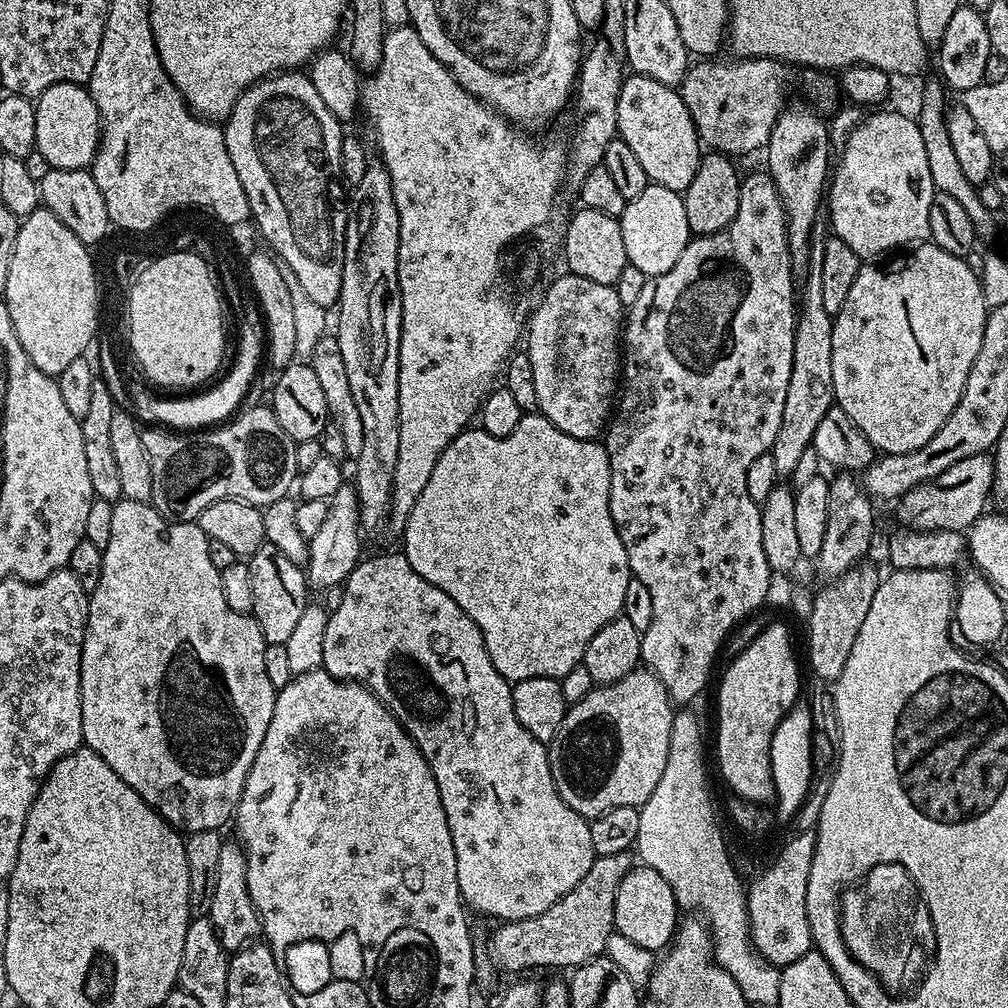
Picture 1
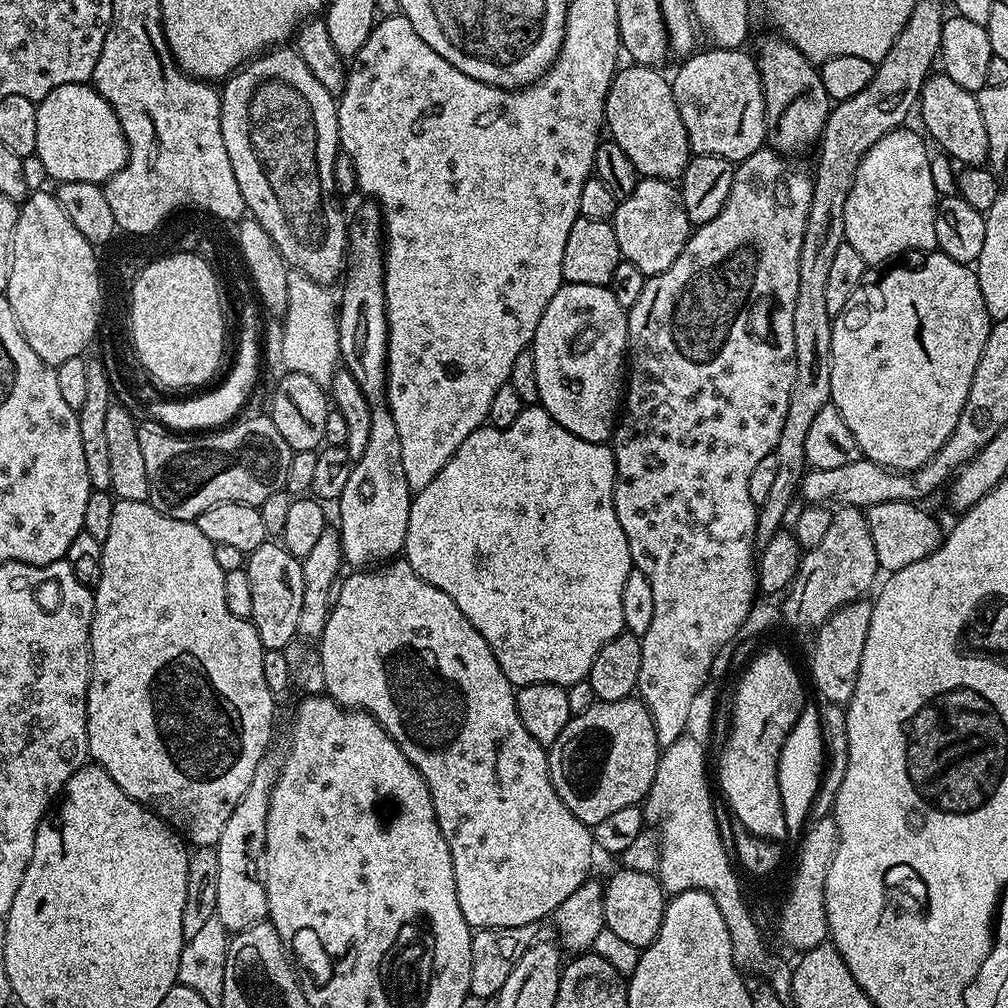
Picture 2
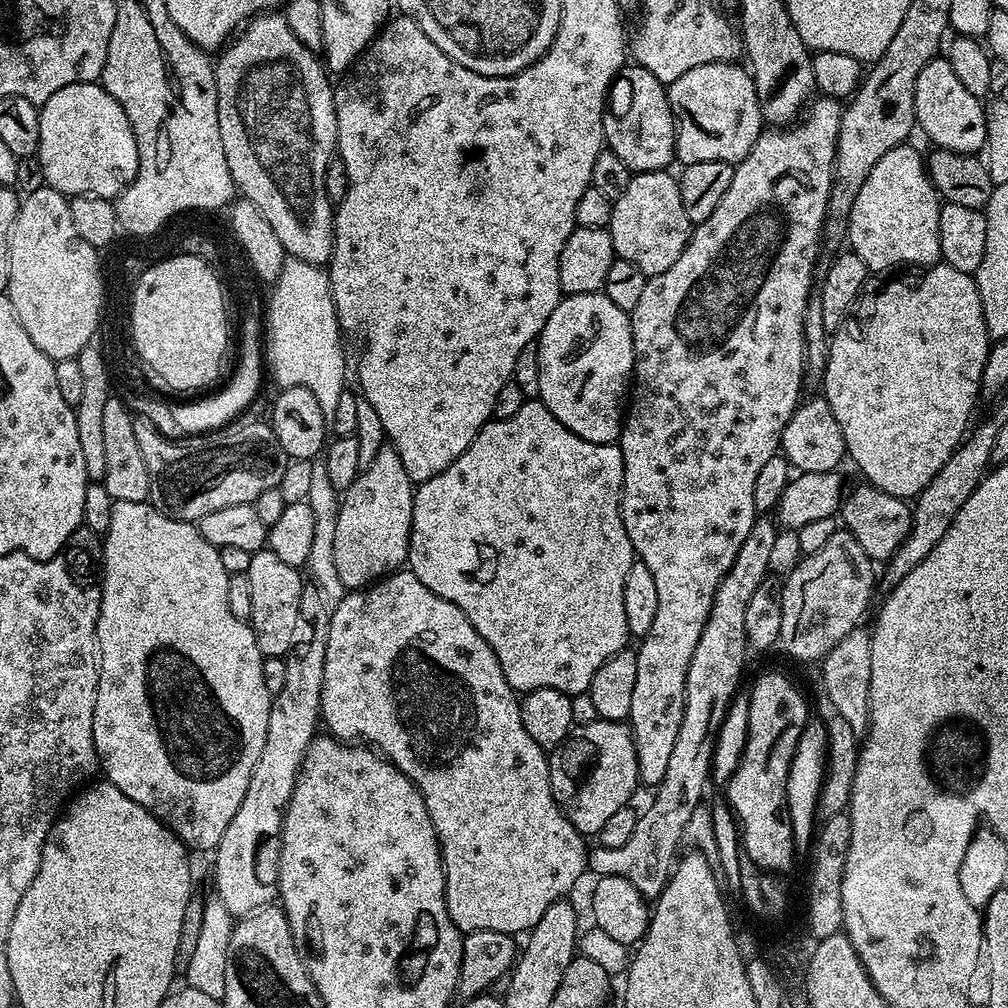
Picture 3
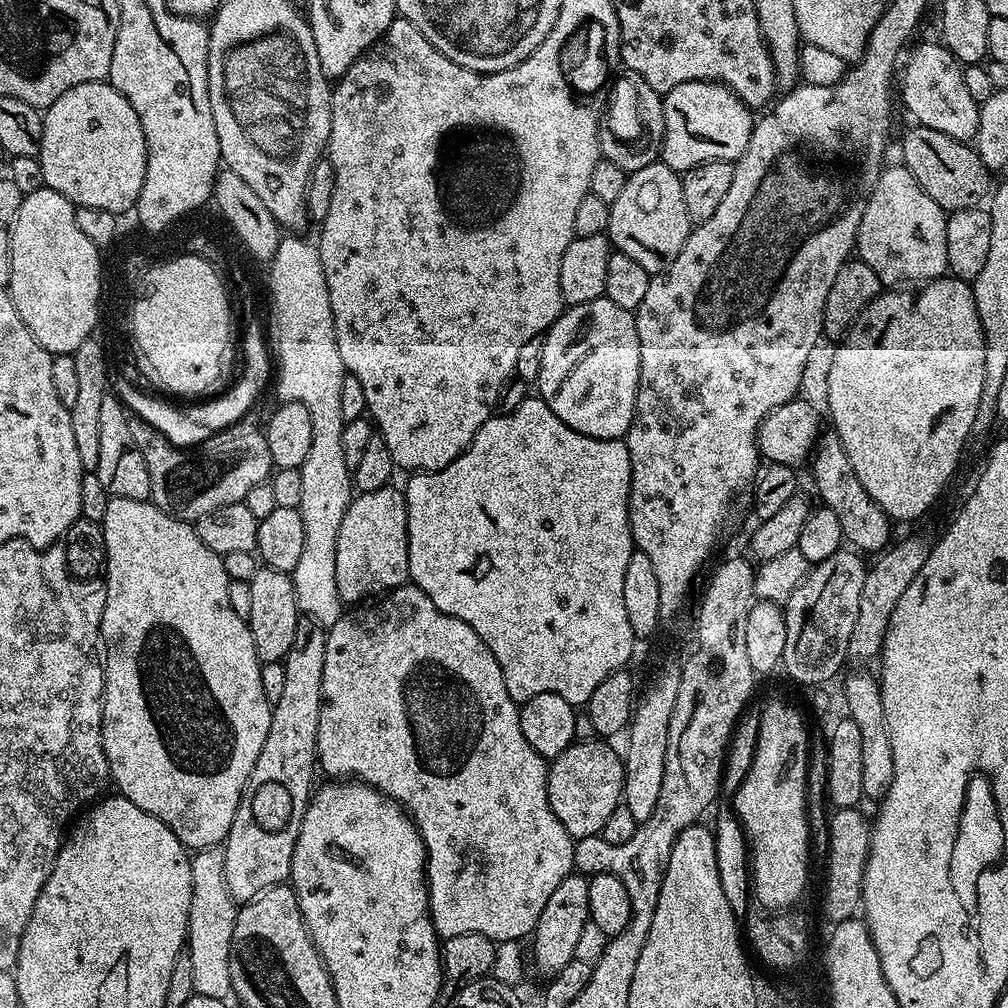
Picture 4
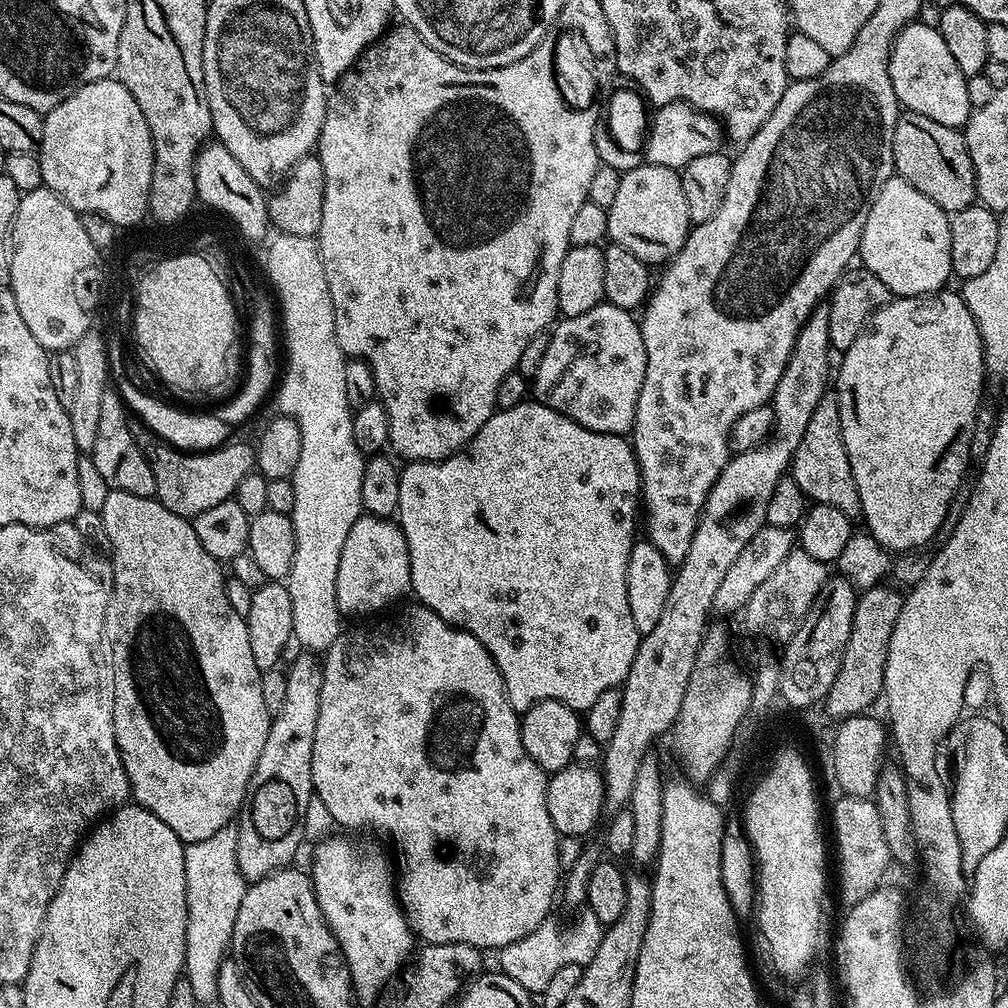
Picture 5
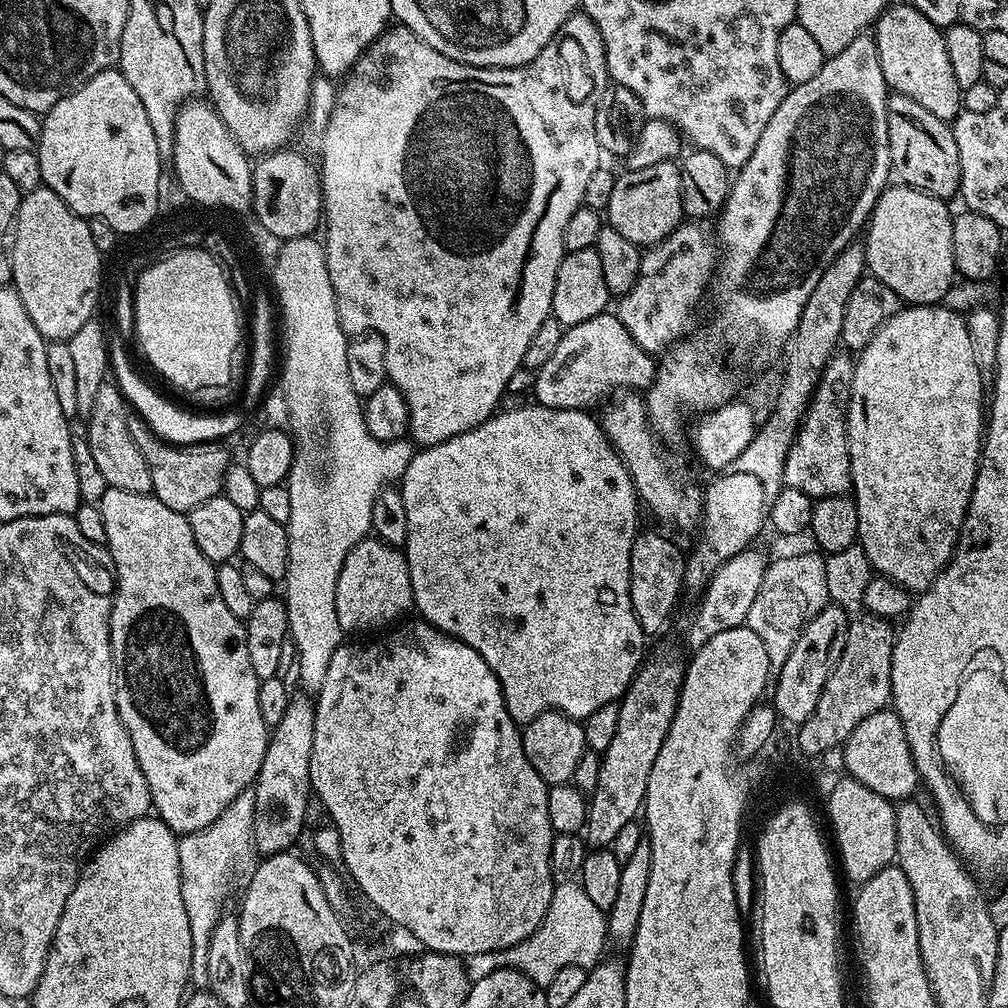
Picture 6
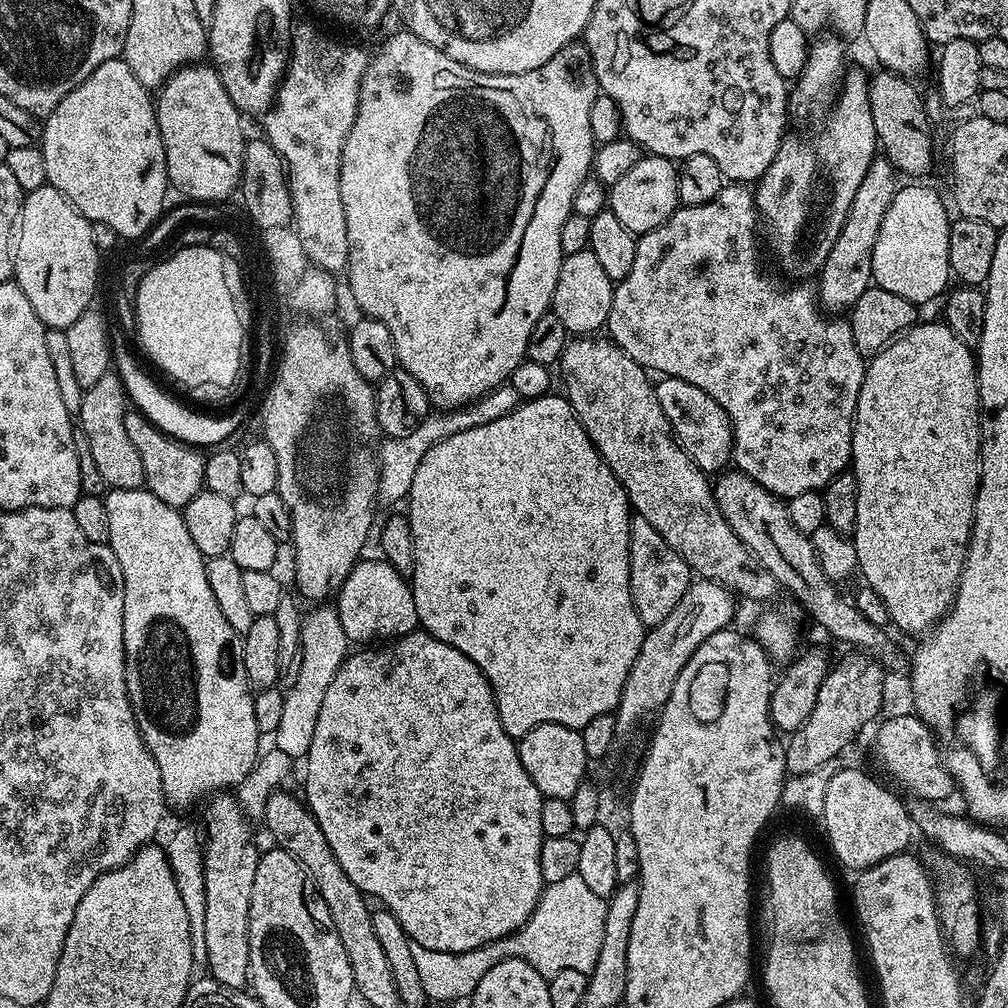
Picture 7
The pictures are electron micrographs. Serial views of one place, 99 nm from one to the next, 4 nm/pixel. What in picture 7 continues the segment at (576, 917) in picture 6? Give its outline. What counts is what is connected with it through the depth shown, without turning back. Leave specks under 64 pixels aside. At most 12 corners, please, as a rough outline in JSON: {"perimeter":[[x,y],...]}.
{"perimeter":[[574,874],[518,931],[472,952],[412,953],[429,1001],[467,1001],[510,958],[592,972],[607,905]]}

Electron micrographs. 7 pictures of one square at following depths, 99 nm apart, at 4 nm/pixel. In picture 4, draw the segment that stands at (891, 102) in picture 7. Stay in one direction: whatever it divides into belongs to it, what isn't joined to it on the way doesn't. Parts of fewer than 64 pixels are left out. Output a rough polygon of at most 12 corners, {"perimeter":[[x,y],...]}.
{"perimeter":[[912,126],[900,152],[945,213],[985,203],[971,143]]}

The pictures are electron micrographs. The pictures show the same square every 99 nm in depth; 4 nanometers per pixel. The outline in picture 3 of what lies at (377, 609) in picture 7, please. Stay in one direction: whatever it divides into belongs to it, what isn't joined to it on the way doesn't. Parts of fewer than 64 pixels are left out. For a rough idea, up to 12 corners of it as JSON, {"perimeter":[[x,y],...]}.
{"perimeter":[[385,446],[340,500],[334,566],[359,590],[405,567],[414,482]]}

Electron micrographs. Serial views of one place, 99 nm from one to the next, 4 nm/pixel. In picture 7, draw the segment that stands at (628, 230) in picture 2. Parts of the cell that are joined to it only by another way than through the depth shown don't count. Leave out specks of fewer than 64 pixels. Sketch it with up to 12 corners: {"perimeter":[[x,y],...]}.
{"perimeter":[[641,155],[607,207],[631,232],[681,207],[677,165]]}

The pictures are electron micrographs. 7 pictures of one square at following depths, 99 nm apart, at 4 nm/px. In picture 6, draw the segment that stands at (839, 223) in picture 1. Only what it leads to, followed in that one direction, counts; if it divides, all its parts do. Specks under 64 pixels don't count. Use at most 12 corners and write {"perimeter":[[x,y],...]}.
{"perimeter":[[896,182],[872,208],[867,271],[909,305],[954,287],[953,213]]}

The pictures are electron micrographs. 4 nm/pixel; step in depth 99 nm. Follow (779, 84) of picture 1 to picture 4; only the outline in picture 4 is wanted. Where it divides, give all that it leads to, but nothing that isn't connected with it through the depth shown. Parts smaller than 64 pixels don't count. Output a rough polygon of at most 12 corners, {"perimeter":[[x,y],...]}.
{"perimeter":[[725,84],[663,93],[660,156],[683,174],[735,162],[754,116]]}

